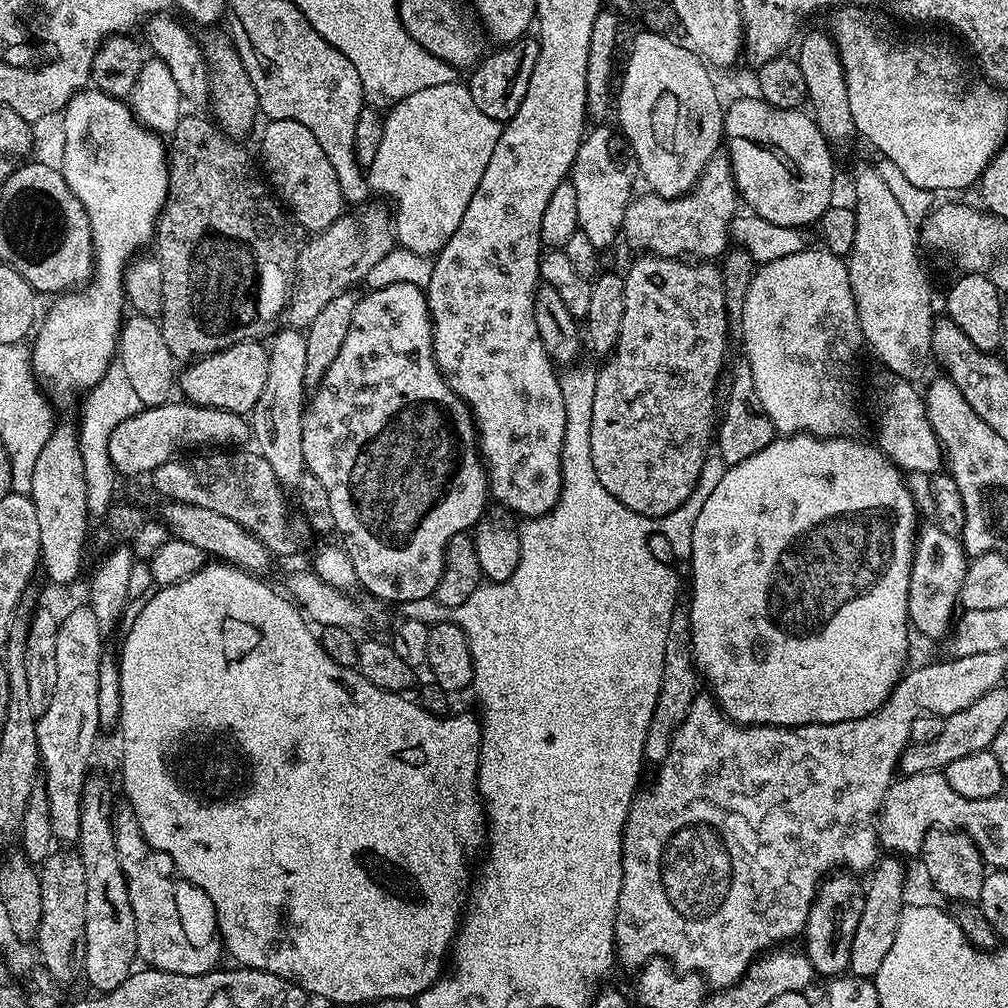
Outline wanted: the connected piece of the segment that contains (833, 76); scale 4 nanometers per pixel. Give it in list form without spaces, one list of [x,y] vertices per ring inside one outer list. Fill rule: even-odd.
[[[827,31],[808,32],[800,44],[798,59],[802,66],[802,74],[806,77],[806,90],[811,115],[829,144],[839,148],[857,139],[858,133],[854,126],[854,114],[850,114],[850,94],[846,90],[846,74],[836,49],[836,42]]]

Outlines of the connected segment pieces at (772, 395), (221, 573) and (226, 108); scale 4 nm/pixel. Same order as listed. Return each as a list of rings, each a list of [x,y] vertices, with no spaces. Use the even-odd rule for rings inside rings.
[[[809,246],[798,254],[786,254],[786,258],[778,258],[769,264],[757,267],[754,278],[750,282],[750,290],[746,290],[744,303],[744,352],[748,355],[748,368],[752,371],[752,384],[760,408],[774,422],[777,433],[785,436],[807,434],[817,438],[831,438],[851,433],[852,423],[856,420],[856,375],[860,372],[860,347],[865,347],[862,326],[859,324],[855,296],[851,292],[848,265],[841,257],[820,246]]]
[[[208,562],[190,578],[177,584],[163,585],[156,590],[160,592],[154,593],[141,606],[140,613],[133,618],[132,625],[129,626],[128,633],[124,636],[124,645],[120,648],[120,656],[118,655],[120,736],[124,739],[124,757],[120,760],[120,776],[124,779],[124,792],[130,800],[128,801],[129,807],[142,826],[142,834],[146,838],[149,849],[156,851],[157,848],[158,851],[172,856],[173,862],[176,863],[177,870],[175,869],[175,871],[183,879],[189,880],[191,884],[202,889],[212,899],[220,921],[220,938],[223,947],[226,949],[227,955],[229,952],[237,960],[235,962],[237,965],[246,968],[261,968],[270,974],[280,975],[284,979],[292,980],[313,997],[321,996],[322,999],[329,1000],[332,1004],[370,1003],[371,1005],[380,999],[415,998],[422,995],[427,988],[431,988],[442,975],[440,963],[443,960],[445,963],[446,957],[453,947],[458,931],[458,921],[466,908],[466,889],[470,884],[470,879],[468,880],[468,847],[471,846],[472,840],[478,839],[479,836],[481,839],[486,832],[486,813],[480,798],[480,790],[476,787],[476,775],[480,765],[481,721],[475,715],[472,717],[445,714],[436,716],[436,724],[388,724],[388,720],[396,720],[396,716],[400,716],[400,712],[388,712],[388,708],[404,708],[409,697],[399,692],[382,690],[369,682],[356,668],[344,668],[341,664],[334,663],[330,654],[326,654],[317,633],[310,627],[309,621],[302,615],[299,607],[287,595],[279,596],[270,585],[263,584],[260,579],[259,575],[248,573],[228,562]],[[316,692],[324,692],[324,696],[328,696],[328,712],[320,712],[320,708],[316,708]],[[364,692],[368,692],[368,700],[364,700],[364,704],[372,704],[372,708],[364,708],[364,704],[360,704],[360,696],[364,696]]]
[[[208,30],[202,39],[202,49],[204,61],[208,64],[208,100],[212,104],[211,115],[214,117],[215,123],[218,125],[221,132],[226,136],[233,138],[244,138],[248,131],[252,128],[252,123],[255,122],[256,116],[260,112],[260,99],[254,90],[254,86],[250,82],[250,78],[246,74],[246,70],[242,66],[242,58],[238,54],[235,44],[232,42],[231,35],[227,31],[212,32],[216,30]]]

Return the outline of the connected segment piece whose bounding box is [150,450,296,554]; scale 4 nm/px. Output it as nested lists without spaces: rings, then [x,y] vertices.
[[[212,450],[207,454],[209,456],[196,456],[200,454],[188,454],[183,458],[173,458],[166,461],[164,464],[158,466],[154,472],[151,473],[150,479],[156,483],[156,488],[162,495],[168,496],[164,498],[171,498],[176,502],[183,502],[185,504],[197,504],[198,506],[206,506],[206,510],[218,510],[218,514],[223,514],[225,518],[234,518],[234,522],[238,522],[238,526],[242,526],[246,530],[250,530],[250,534],[254,534],[264,545],[267,546],[269,553],[276,554],[276,552],[292,552],[296,548],[296,536],[292,533],[292,524],[288,521],[288,512],[284,509],[284,495],[285,489],[278,482],[278,478],[274,474],[274,470],[270,468],[270,462],[266,462],[266,458],[261,456],[255,450]]]

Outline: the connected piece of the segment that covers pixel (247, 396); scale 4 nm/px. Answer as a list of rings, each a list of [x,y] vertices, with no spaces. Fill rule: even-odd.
[[[244,340],[215,352],[212,356],[201,356],[191,361],[184,373],[178,376],[178,388],[184,391],[185,401],[206,407],[220,408],[241,414],[251,413],[254,405],[262,398],[262,390],[268,377],[268,348],[254,340]]]

